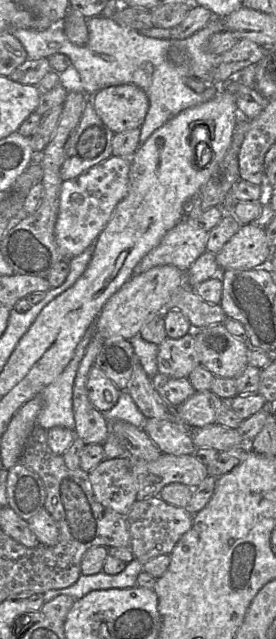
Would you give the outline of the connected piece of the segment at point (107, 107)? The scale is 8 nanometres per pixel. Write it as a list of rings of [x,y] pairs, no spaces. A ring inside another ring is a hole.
[[[134,84],[112,86],[98,91],[93,108],[113,133],[140,128],[149,109],[147,94]]]

